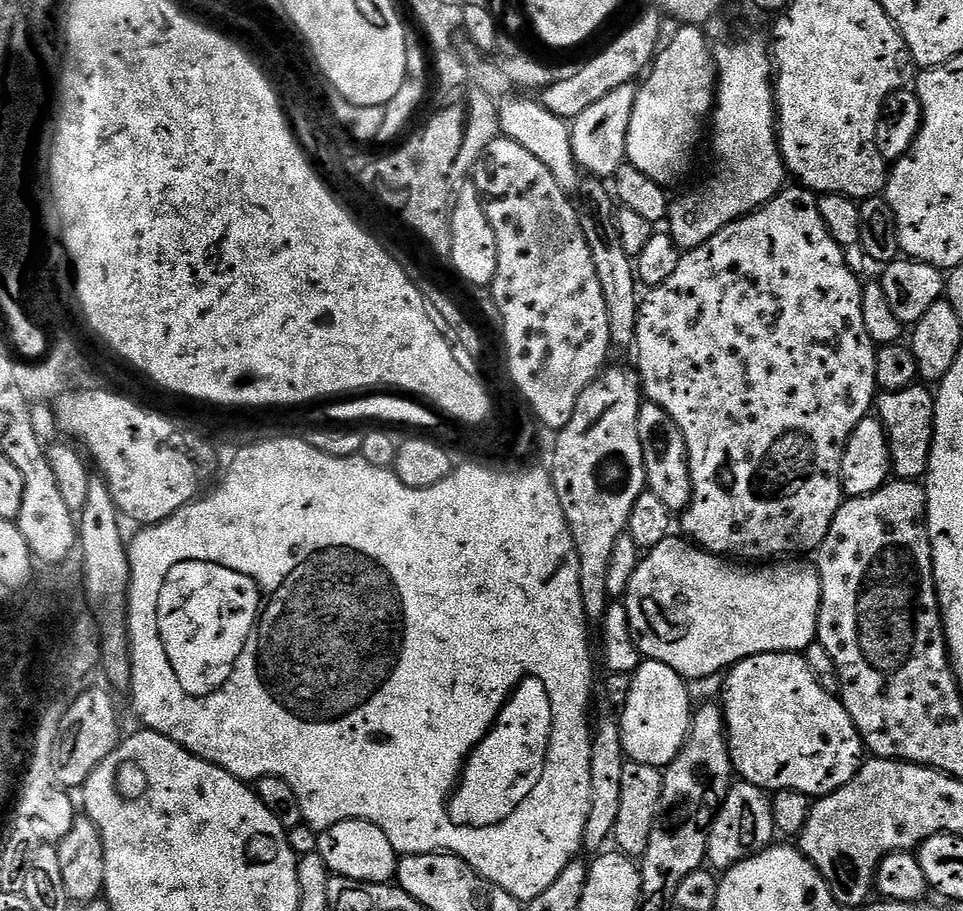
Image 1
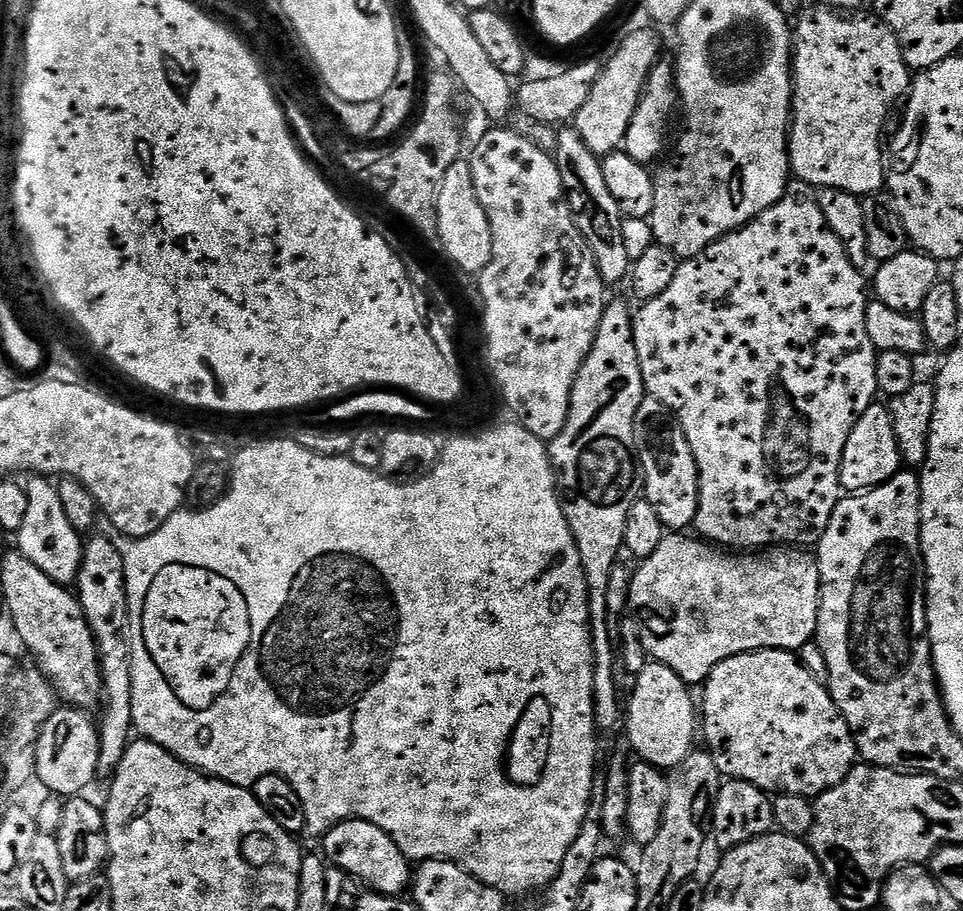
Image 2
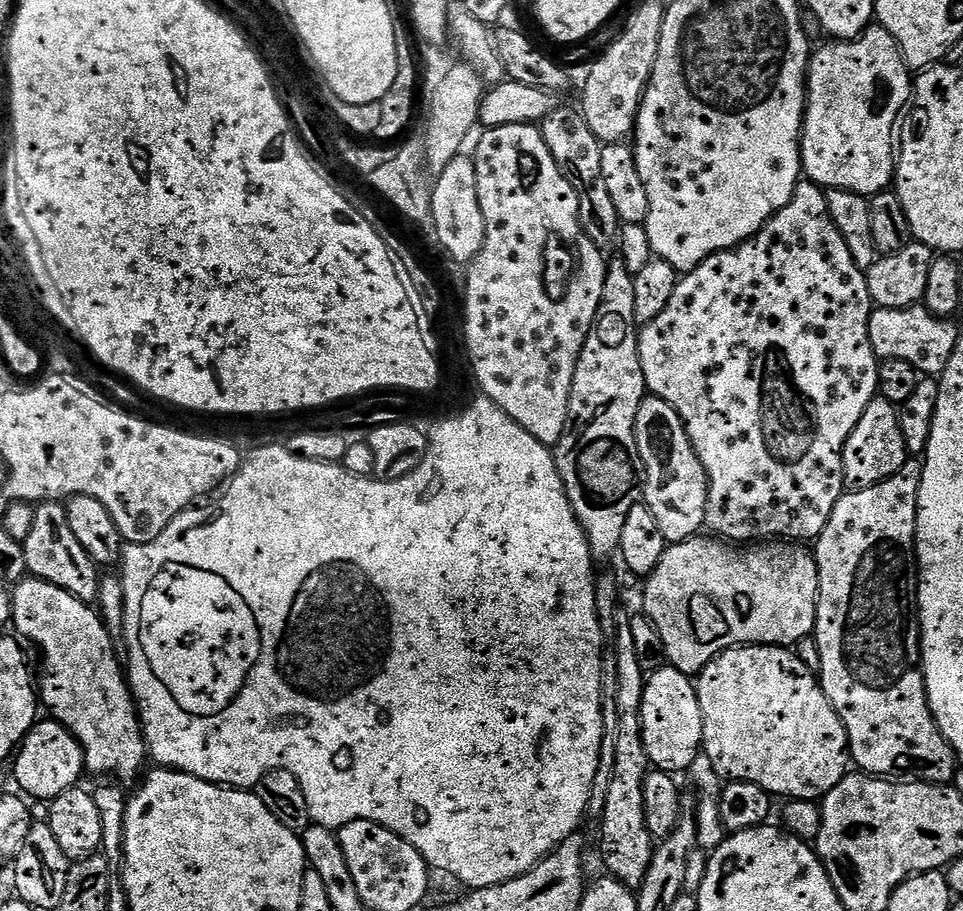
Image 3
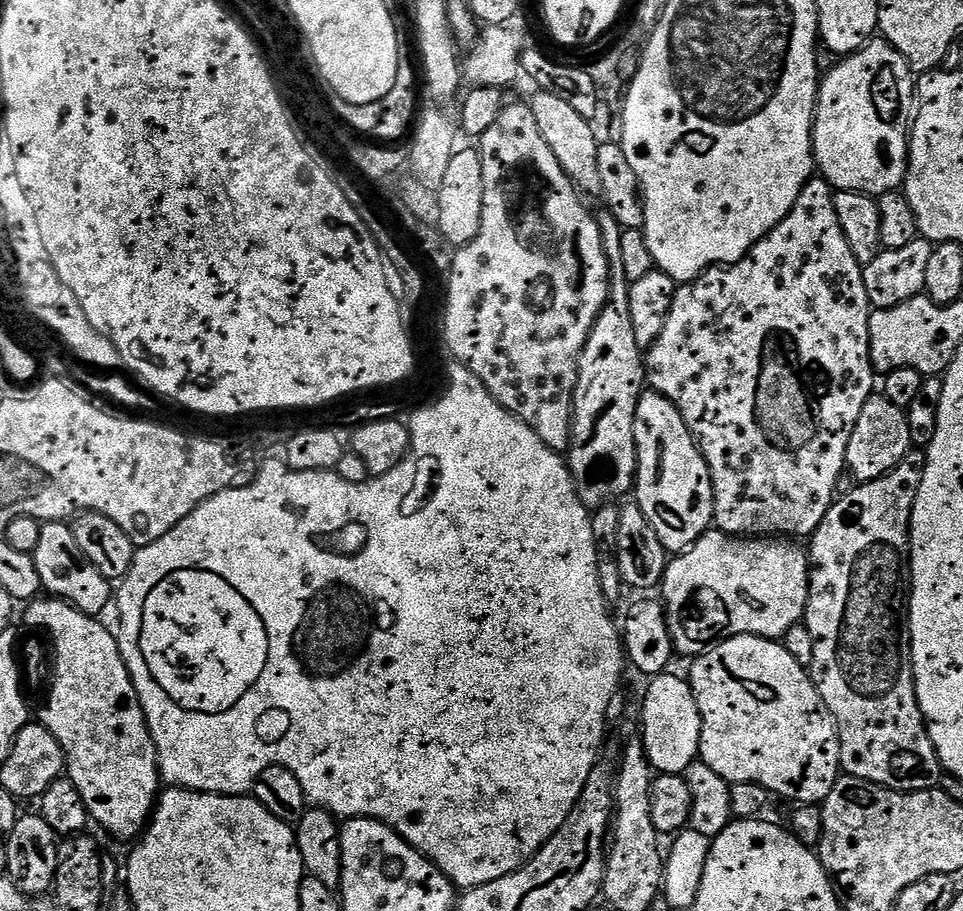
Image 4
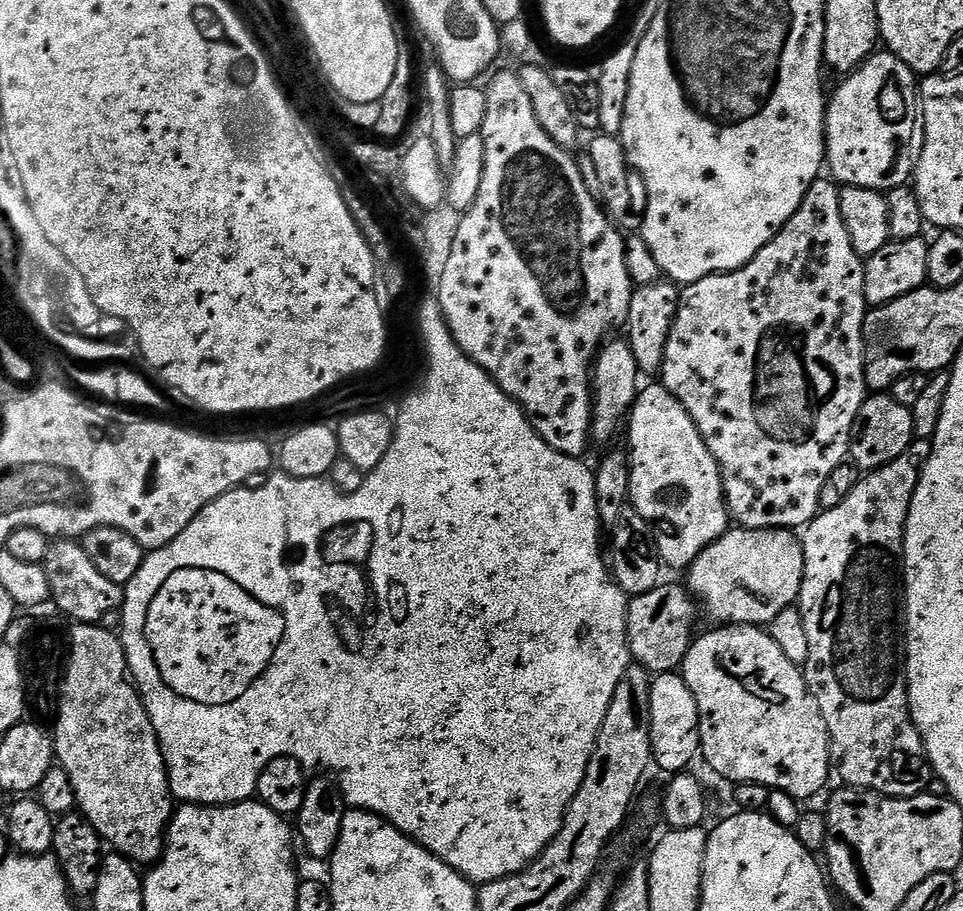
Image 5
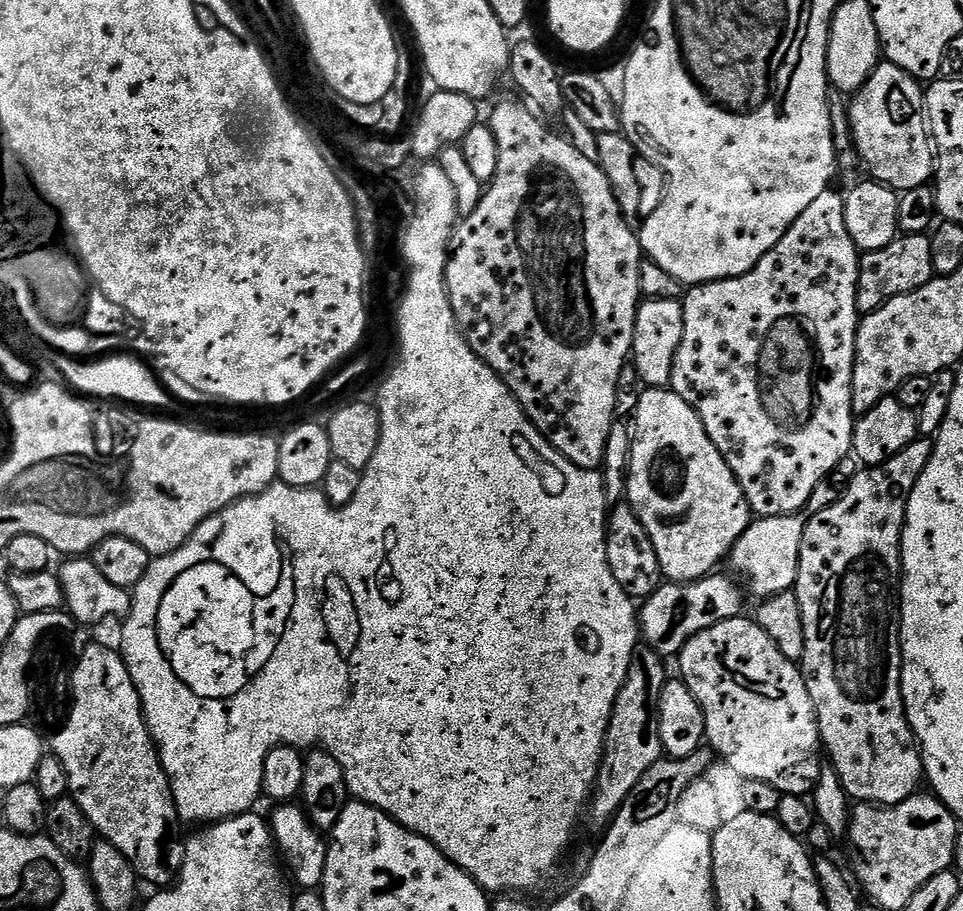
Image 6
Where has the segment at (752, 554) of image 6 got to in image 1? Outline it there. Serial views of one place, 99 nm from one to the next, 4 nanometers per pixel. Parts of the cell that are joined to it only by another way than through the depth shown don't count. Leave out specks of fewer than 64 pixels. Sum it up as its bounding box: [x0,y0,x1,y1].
[622,534,820,681]

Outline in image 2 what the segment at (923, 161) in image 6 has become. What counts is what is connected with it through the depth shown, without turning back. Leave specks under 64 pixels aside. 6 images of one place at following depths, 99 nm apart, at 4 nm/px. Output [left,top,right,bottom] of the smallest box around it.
[788,6,910,198]

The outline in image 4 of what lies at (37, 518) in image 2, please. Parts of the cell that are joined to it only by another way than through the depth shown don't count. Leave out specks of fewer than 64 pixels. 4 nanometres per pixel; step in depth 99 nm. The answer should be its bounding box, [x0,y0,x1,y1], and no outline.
[34,522,114,617]

